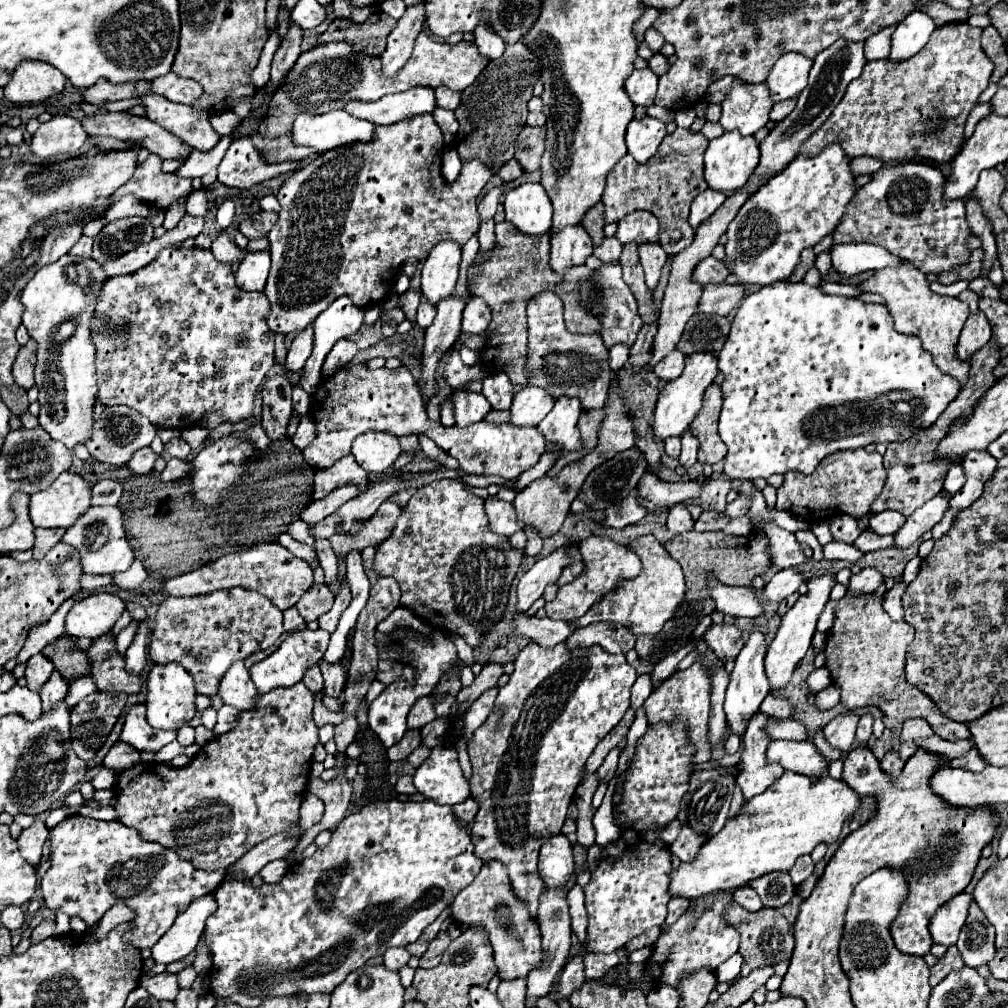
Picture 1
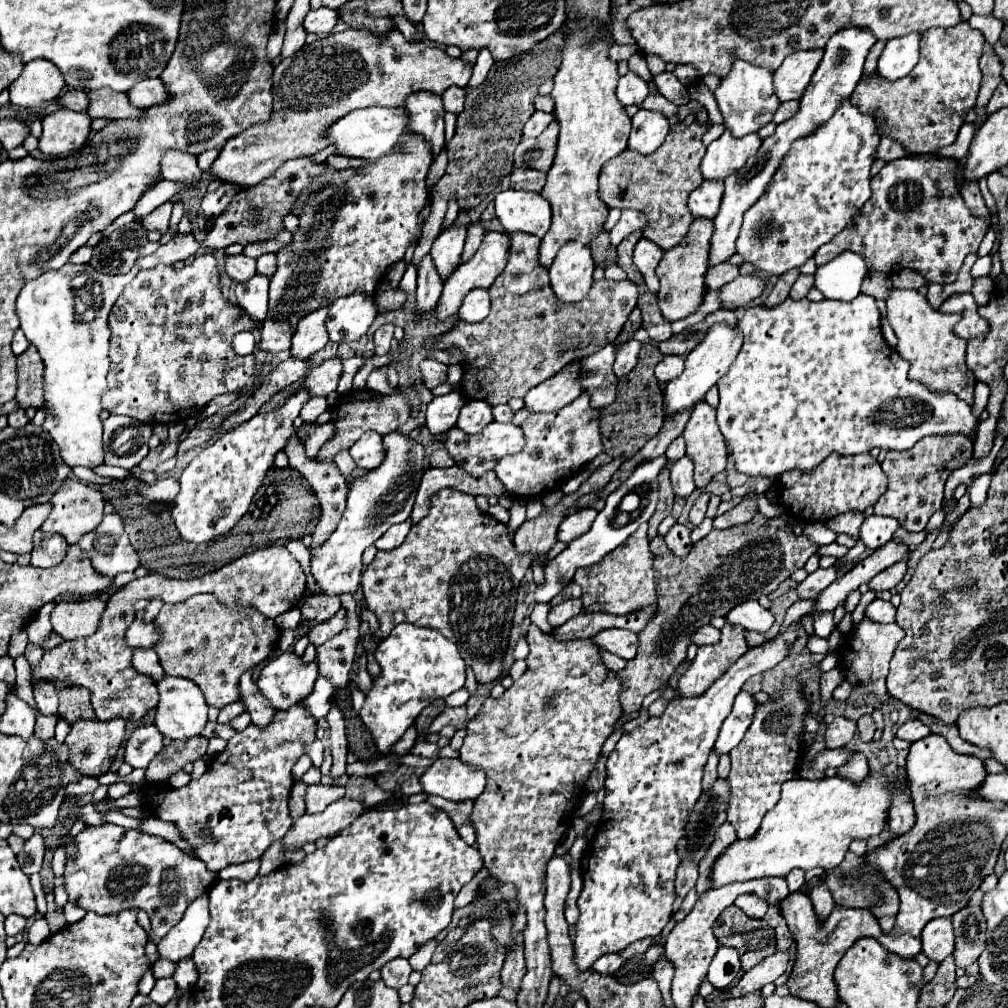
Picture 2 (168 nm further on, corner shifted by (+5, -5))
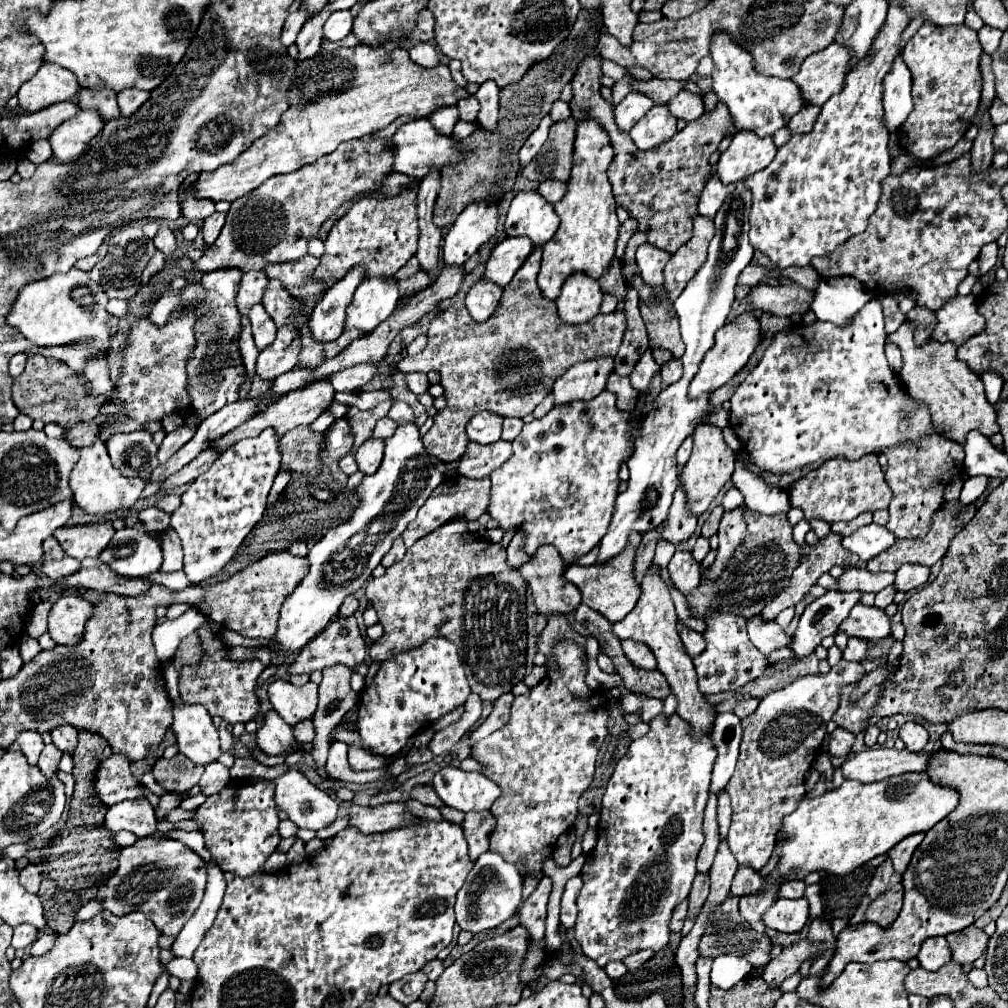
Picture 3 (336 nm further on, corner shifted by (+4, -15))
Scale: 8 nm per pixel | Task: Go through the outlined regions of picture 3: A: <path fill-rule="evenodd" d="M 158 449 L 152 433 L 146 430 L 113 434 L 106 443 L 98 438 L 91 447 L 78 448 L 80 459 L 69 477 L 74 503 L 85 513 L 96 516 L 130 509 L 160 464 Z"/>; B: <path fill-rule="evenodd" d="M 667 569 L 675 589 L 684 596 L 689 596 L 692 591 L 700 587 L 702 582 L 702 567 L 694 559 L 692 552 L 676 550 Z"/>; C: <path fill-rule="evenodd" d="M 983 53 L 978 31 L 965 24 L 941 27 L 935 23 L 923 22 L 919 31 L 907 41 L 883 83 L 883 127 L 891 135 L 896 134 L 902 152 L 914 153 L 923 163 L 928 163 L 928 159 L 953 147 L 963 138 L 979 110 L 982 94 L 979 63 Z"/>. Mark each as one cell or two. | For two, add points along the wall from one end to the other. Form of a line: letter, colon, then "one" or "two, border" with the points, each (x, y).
A: two, border (105, 443), (111, 462), (124, 475), (129, 477), (138, 476), (147, 482)
B: one
C: two, border (901, 55), (911, 76), (913, 107), (906, 120), (894, 132)

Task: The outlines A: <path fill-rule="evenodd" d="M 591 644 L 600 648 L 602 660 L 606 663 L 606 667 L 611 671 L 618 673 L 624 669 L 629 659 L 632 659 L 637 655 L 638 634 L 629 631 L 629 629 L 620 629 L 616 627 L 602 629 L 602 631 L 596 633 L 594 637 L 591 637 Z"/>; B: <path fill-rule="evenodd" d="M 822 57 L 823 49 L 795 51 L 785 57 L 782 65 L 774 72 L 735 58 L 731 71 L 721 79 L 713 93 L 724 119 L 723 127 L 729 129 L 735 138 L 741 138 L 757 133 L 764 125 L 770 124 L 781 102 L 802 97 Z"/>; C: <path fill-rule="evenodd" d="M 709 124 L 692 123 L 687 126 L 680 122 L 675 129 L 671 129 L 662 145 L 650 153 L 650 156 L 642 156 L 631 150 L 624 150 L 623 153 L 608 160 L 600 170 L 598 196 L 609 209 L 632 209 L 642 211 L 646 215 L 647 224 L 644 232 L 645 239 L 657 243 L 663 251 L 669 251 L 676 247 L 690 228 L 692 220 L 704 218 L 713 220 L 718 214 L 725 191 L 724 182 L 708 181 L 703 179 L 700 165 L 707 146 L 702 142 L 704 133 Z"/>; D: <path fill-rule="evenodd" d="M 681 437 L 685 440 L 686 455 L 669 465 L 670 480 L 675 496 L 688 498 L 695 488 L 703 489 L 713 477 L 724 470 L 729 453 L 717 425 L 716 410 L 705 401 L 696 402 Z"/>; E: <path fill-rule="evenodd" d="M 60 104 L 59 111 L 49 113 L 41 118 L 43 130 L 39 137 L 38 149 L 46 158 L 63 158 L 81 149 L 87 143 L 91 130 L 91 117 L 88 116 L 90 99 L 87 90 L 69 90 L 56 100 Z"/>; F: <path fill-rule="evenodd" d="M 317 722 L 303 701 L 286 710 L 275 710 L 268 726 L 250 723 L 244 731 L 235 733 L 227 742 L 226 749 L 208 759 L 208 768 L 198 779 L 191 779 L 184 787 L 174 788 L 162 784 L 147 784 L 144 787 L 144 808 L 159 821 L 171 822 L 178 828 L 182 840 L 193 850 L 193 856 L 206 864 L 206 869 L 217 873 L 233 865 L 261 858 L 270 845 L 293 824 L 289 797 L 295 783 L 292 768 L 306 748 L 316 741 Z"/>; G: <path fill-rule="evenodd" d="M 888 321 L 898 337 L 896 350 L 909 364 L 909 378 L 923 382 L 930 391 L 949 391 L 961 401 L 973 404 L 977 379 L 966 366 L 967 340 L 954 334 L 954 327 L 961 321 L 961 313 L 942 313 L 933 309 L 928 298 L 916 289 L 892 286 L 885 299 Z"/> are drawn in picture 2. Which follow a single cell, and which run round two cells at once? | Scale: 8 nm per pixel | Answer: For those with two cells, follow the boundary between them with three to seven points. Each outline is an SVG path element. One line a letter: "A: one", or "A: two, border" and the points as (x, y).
A: two, border (600, 649), (603, 648), (627, 660)
B: two, border (773, 72), (773, 92), (780, 102)
C: two, border (705, 180), (687, 197), (687, 209), (694, 218)
D: two, border (686, 455), (692, 462), (692, 477), (696, 486)
E: two, border (60, 107), (73, 110), (86, 112)
F: one
G: one

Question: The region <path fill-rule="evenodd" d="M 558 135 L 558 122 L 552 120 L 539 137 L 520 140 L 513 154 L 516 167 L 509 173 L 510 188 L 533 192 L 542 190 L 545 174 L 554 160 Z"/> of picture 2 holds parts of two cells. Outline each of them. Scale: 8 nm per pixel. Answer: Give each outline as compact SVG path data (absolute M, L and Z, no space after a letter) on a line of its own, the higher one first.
M552 120L539 137L520 140L513 154L514 166L537 169L546 174L554 160L558 135L558 122Z
M515 167L509 173L510 188L515 190L540 192L546 182L546 175L537 169Z

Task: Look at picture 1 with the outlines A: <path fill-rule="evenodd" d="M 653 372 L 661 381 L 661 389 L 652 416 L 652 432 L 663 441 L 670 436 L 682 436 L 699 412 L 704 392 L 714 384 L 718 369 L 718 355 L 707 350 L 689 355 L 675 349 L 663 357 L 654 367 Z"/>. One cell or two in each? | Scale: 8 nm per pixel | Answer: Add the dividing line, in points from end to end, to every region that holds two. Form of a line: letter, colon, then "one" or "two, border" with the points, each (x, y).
A: two, border (686, 355), (682, 371), (673, 379), (661, 384)

